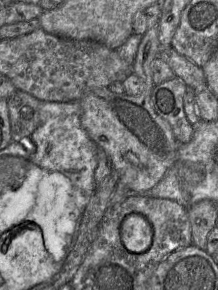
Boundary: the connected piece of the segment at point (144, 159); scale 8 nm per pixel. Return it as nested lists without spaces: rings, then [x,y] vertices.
[[[153,26],[142,35],[131,64],[132,73],[143,82],[140,94],[117,94],[108,87],[102,87],[89,91],[78,101],[82,127],[107,154],[112,170],[119,175],[118,183],[124,184],[134,194],[145,194],[164,177],[175,163],[180,145],[168,121],[156,113],[151,102],[154,87],[151,66],[160,51],[158,34],[158,26]]]

